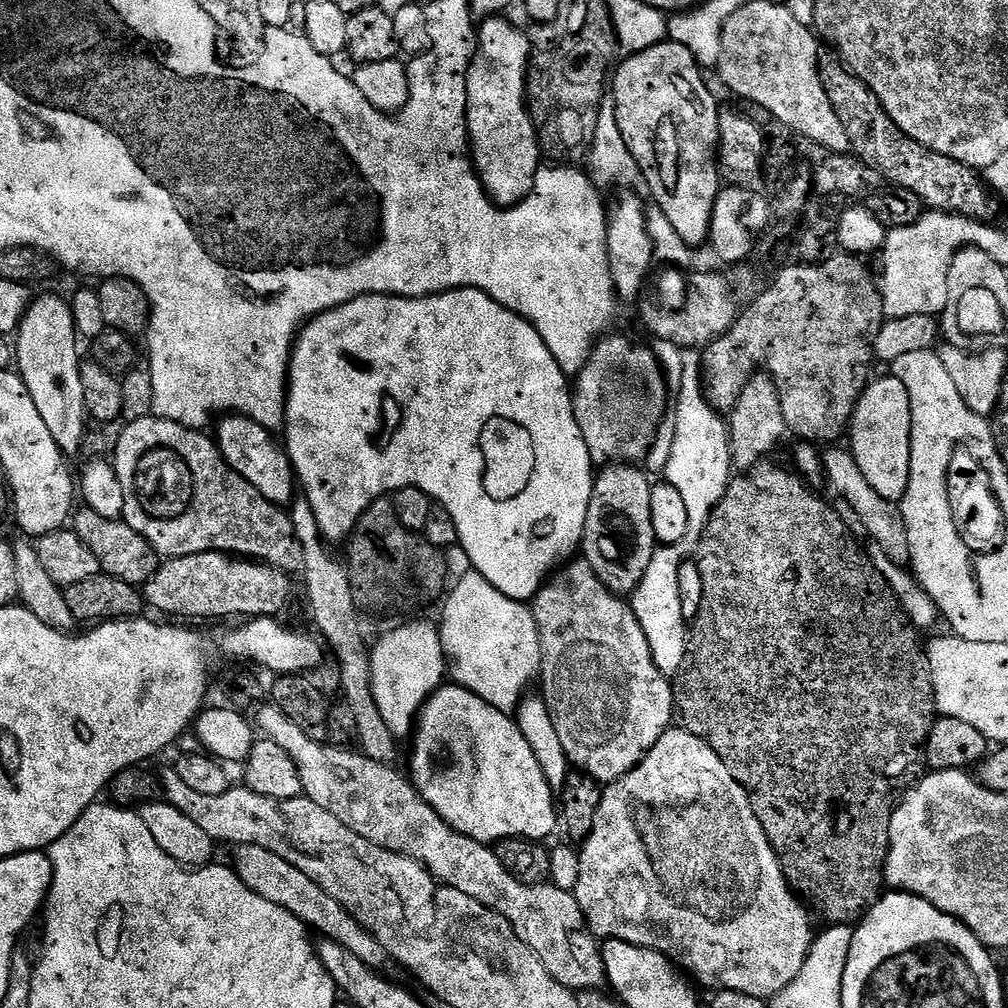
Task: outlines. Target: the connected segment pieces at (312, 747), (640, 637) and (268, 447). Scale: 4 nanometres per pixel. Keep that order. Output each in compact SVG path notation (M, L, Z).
M271 702L265 704L265 708L260 706L255 709L255 727L259 731L261 728L264 731L261 733L267 739L278 742L278 746L282 746L286 754L290 754L302 778L303 795L320 806L322 810L326 810L326 814L330 814L341 829L349 828L354 835L377 844L384 852L396 852L399 856L408 856L411 860L417 860L439 883L446 884L454 890L462 890L462 894L482 902L497 916L506 918L506 922L510 922L518 938L526 942L530 950L534 950L542 966L546 966L549 974L562 986L572 989L577 994L605 987L608 975L602 962L600 944L597 937L585 930L584 916L580 913L580 907L573 893L558 890L551 882L545 882L539 886L518 882L508 873L506 866L502 866L499 855L489 845L479 844L474 838L452 831L450 825L416 793L411 779L404 777L403 780L398 773L394 772L396 770L393 767L374 762L366 755L357 754L355 751L354 753L343 752L340 748L331 748L331 743L321 743L321 741L306 738L306 734L302 734L302 730L298 730L284 714L277 710L275 704Z
M583 558L563 565L540 587L530 607L540 635L538 680L544 683L542 699L550 710L569 765L594 777L601 785L613 784L642 763L646 753L673 723L673 685L658 670L631 603L609 590Z
M228 414L221 420L224 421L220 425L215 425L217 428L214 439L224 461L239 476L246 478L246 482L250 482L250 486L254 486L254 490L258 490L262 498L281 506L291 505L298 492L298 481L293 473L292 463L288 461L287 451L278 440L276 445L276 440L272 437L275 435L269 429L258 426L258 422L247 420L245 416Z

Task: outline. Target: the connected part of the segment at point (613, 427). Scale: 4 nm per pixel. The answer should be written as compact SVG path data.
M605 335L596 341L586 366L575 377L572 409L593 465L636 466L647 461L648 451L665 423L664 411L667 408L669 411L670 408L670 392L668 396L668 388L660 374L660 366L648 349L627 340L624 336L612 335Z

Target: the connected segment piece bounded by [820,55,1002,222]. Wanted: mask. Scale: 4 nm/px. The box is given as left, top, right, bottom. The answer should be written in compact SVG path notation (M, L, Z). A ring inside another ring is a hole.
M825 55L821 59L820 77L838 118L842 118L842 126L846 126L848 145L854 155L866 166L878 170L889 185L914 190L914 194L918 194L921 202L933 212L950 212L954 216L967 216L969 220L979 220L981 222L995 221L994 218L999 214L1002 204L982 179L981 173L954 158L946 158L946 154L938 154L938 150L930 150L930 146L922 146L922 142L910 138L910 134L906 134L892 121L880 99L872 93L872 87L858 79L843 60L835 55L832 56Z

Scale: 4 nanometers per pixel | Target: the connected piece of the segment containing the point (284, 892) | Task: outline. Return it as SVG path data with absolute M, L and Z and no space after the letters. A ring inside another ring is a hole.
M242 844L235 849L235 852L234 871L236 879L241 880L251 892L266 898L266 902L274 902L274 906L294 914L294 918L298 918L313 933L315 933L314 931L321 932L319 934L321 937L340 944L368 968L380 970L380 967L388 962L385 948L365 931L361 924L357 924L347 910L337 900L330 898L309 876L302 874L300 870L290 866L288 862L278 858L276 854L262 850L260 846Z

